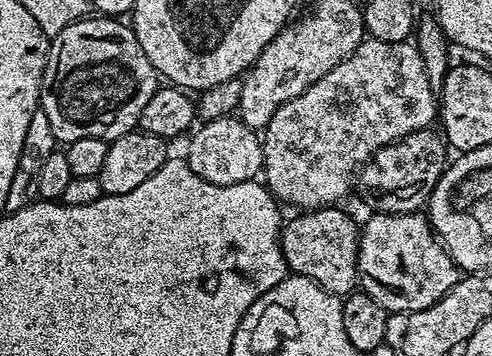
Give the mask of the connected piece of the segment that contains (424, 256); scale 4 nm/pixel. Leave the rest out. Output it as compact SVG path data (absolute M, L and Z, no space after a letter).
M423 212L414 214L381 214L370 215L367 223L362 223L359 232L359 278L362 293L367 294L377 304L393 314L408 314L421 308L429 308L429 304L437 304L441 296L445 296L457 285L461 271L451 257L448 256L443 243L435 236L431 223Z

